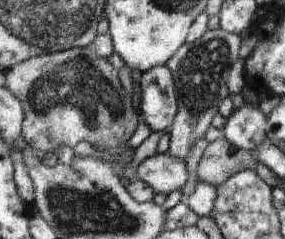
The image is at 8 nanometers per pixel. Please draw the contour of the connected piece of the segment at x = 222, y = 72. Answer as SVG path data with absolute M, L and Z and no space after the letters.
M222 28L206 30L194 43L184 43L165 64L170 68L174 92L176 93L177 113L171 123L170 143L167 150L174 158L184 159L192 143L205 137L206 131L218 113L218 107L229 97L227 81L232 64L238 58L241 35L226 33Z

